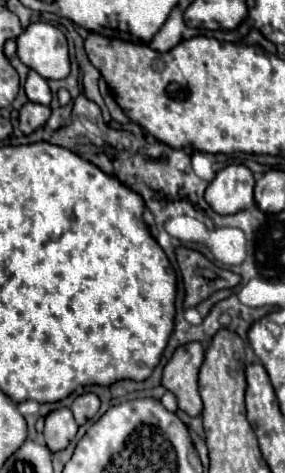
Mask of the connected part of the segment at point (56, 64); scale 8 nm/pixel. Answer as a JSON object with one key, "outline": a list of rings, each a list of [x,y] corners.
{"outline":[[[30,23],[18,41],[18,57],[44,79],[64,79],[70,73],[64,33],[50,23]]]}

